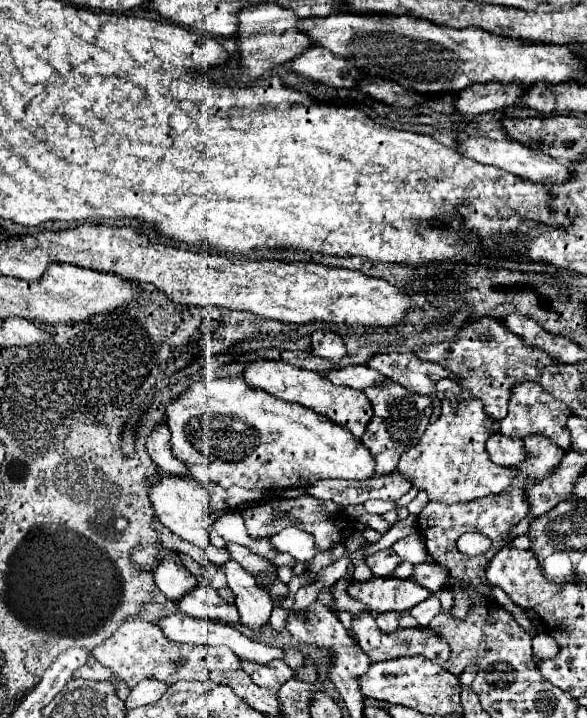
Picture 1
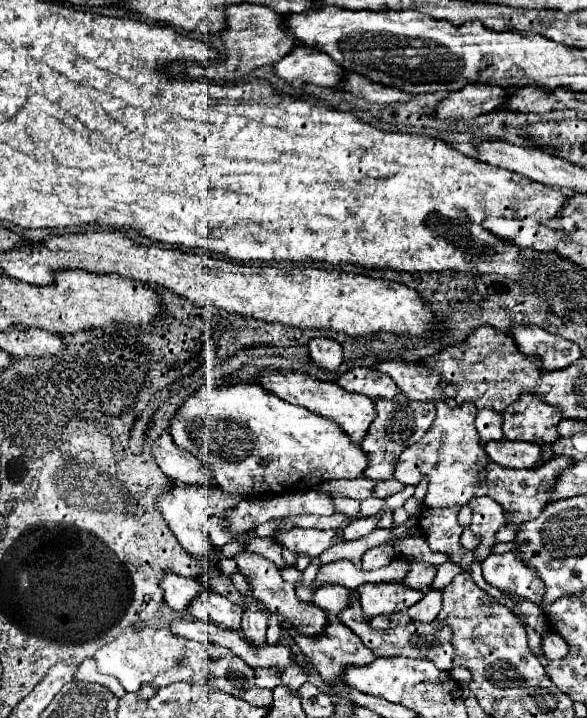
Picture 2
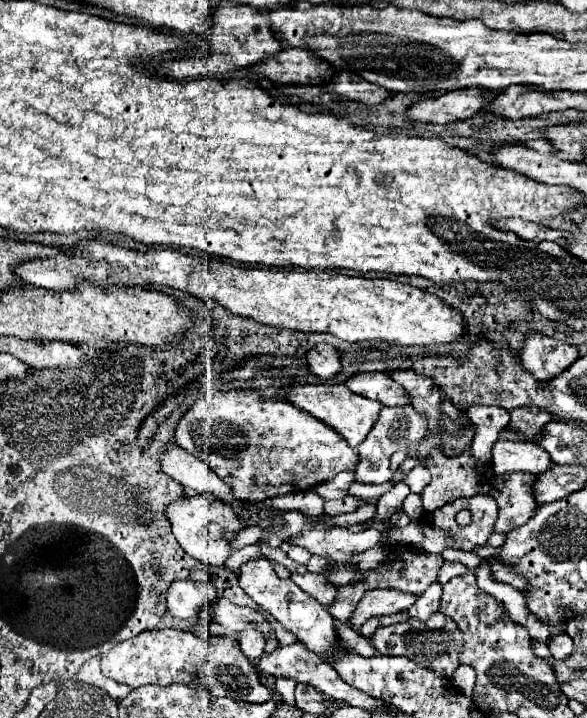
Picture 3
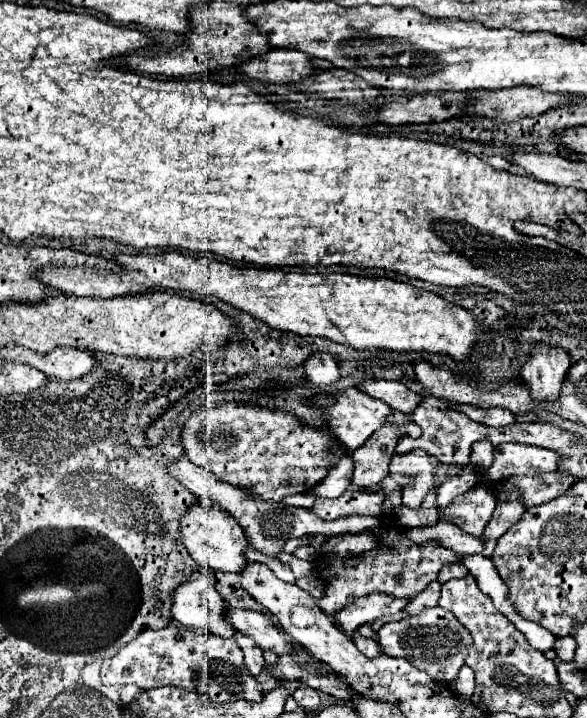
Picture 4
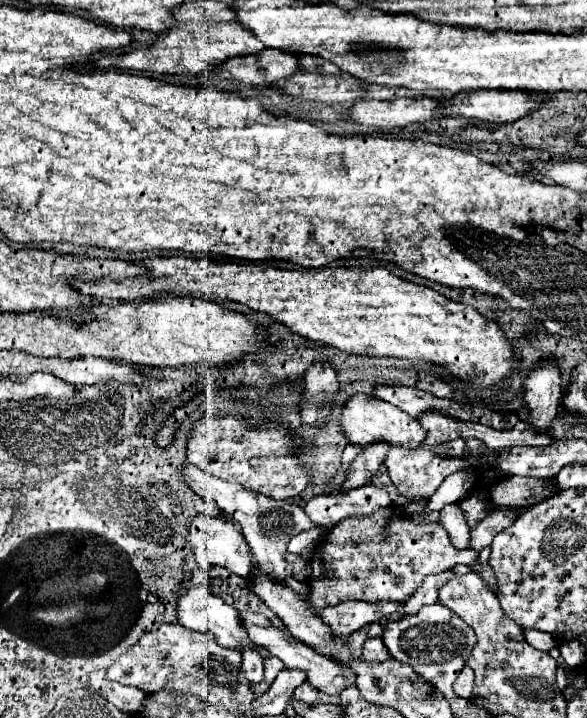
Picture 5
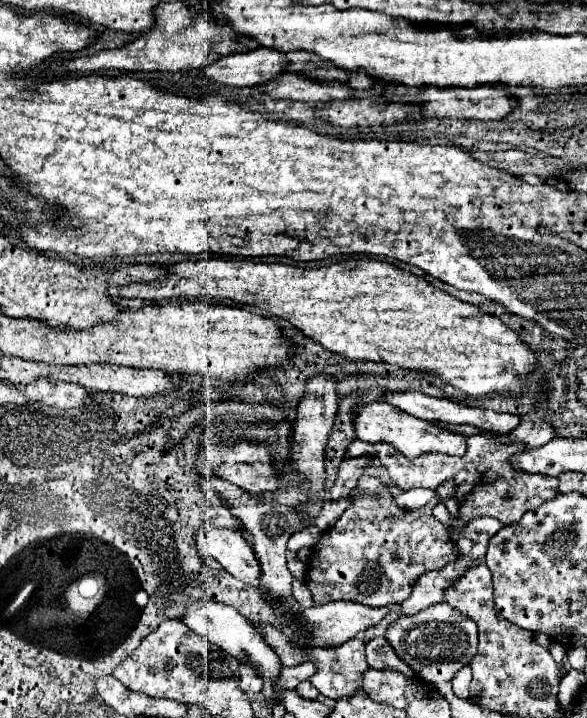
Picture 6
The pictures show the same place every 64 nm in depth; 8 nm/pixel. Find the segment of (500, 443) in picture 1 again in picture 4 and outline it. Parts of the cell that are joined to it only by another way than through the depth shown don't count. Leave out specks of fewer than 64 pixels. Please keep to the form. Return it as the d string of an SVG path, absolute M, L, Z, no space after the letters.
M498 444L494 448L494 464L488 474L492 480L510 476L536 476L540 472L558 470L558 454L528 444Z

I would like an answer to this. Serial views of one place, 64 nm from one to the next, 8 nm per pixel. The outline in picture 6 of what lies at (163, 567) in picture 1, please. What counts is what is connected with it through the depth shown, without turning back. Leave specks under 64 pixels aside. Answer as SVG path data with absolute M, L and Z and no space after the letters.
M200 598L200 600L186 606L182 622L190 630L194 630L202 636L208 636L208 640L212 640L212 644L216 644L220 650L228 652L230 656L236 656L242 662L256 662L260 672L262 672L262 678L270 680L272 684L276 682L276 676L282 668L280 660L276 660L276 652L272 652L272 648L268 648L268 644L264 644L264 640L260 640L256 626L248 618L238 614L236 608L226 606L222 602L216 602L214 598Z

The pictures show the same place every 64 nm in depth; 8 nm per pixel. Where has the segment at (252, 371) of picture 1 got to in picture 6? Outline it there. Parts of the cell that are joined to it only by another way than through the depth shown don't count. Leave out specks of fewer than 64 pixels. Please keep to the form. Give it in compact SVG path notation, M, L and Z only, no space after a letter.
M386 402L358 404L352 410L352 418L354 418L356 438L370 442L370 444L386 442L408 458L416 458L416 456L426 454L426 452L440 452L440 454L448 454L448 456L464 456L464 452L466 452L466 436L460 436L460 434L454 434L448 430L440 430L434 424L424 422L424 420L414 418L414 416L408 416L400 408L386 404Z

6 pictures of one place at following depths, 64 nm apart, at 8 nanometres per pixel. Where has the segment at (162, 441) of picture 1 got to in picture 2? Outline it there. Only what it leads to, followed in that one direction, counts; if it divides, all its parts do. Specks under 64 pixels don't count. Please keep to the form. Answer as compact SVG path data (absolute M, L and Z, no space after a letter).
M168 432L154 440L152 456L160 470L178 484L214 484L200 468L200 464L196 464L194 456L188 456L186 452L180 452L180 448L174 446L172 436Z

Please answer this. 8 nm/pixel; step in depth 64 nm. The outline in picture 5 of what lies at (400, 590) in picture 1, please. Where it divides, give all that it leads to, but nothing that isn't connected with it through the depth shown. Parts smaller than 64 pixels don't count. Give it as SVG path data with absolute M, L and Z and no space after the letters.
M342 602L338 606L328 606L324 610L318 610L320 616L324 616L324 622L330 624L332 632L336 636L350 636L352 632L386 618L388 614L396 612L400 602Z

